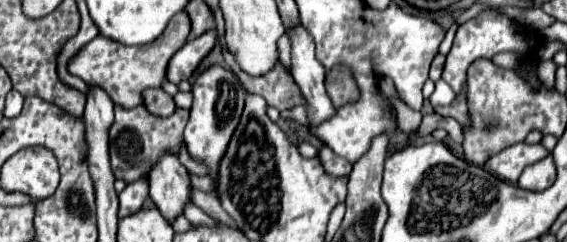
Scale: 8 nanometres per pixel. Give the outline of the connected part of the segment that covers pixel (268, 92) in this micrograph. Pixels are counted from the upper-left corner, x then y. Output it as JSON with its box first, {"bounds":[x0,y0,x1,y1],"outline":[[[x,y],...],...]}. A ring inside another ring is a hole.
{"bounds":[224,49,298,113],"outline":[[[224,49],[226,63],[238,73],[242,85],[248,89],[248,93],[262,95],[268,105],[276,107],[280,113],[290,109],[292,105],[298,105],[298,87],[294,79],[284,71],[284,67],[276,67],[270,75],[264,75],[262,79],[252,79],[250,75],[238,71],[238,65],[234,63],[234,57]]]}

